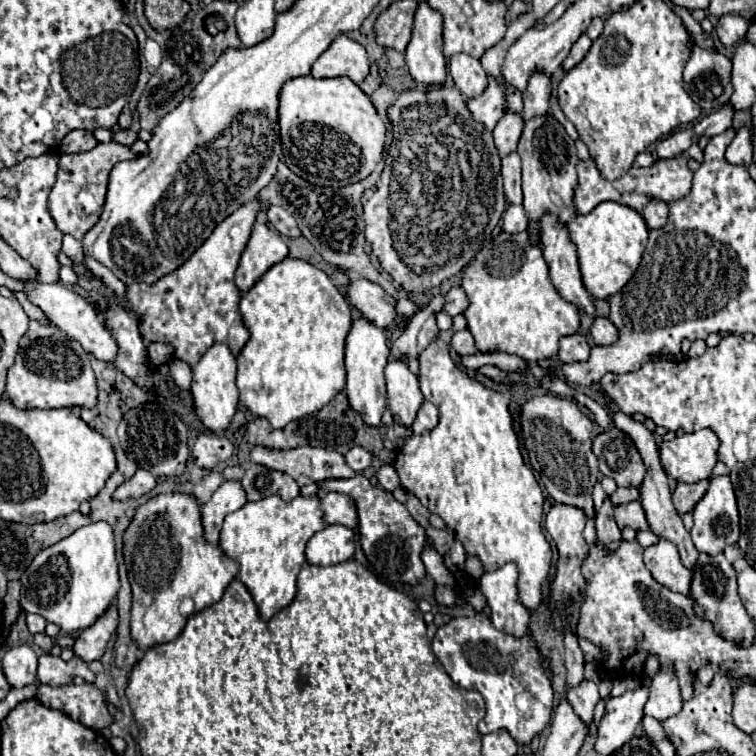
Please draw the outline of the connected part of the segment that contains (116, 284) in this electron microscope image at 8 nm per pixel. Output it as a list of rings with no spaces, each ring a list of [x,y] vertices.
[[[86,257],[85,264],[91,272],[101,278],[104,284],[109,287],[118,298],[122,298],[125,295],[126,286],[108,268],[92,257]]]

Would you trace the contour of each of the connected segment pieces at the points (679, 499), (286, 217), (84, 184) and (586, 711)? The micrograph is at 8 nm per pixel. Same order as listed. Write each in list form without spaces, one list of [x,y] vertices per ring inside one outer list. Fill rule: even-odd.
[[[697,481],[693,485],[685,485],[685,483],[679,483],[675,493],[673,493],[673,503],[675,503],[675,509],[679,515],[683,513],[689,513],[693,511],[693,507],[697,505],[697,501],[705,495],[709,487],[709,481]]]
[[[269,205],[267,207],[267,219],[269,223],[285,237],[301,237],[301,231],[293,219],[291,213],[287,213],[283,207],[277,205]]]
[[[97,143],[97,147],[93,147],[91,151],[85,151],[85,153],[71,153],[71,155],[61,155],[59,157],[59,171],[57,171],[57,179],[55,179],[55,185],[49,193],[49,213],[57,225],[57,229],[61,233],[69,233],[73,235],[75,239],[83,239],[83,235],[99,221],[99,215],[101,215],[101,209],[103,209],[103,203],[105,203],[105,193],[107,193],[107,183],[109,183],[109,173],[111,169],[119,163],[119,161],[131,161],[135,159],[137,153],[131,151],[131,147],[127,145],[121,145],[121,143]],[[81,191],[87,191],[91,193],[97,203],[99,203],[99,209],[91,215],[87,215],[85,211],[79,209],[79,203],[77,203],[77,195]]]
[[[583,679],[581,685],[577,687],[569,687],[565,691],[569,703],[573,705],[573,709],[577,711],[577,715],[589,725],[591,719],[593,719],[593,707],[597,705],[599,701],[599,691],[597,691],[597,685],[593,681],[587,681]]]

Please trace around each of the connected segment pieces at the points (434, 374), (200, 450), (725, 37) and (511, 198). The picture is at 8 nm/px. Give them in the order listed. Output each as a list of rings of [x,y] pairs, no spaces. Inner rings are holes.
[[[435,337],[435,341],[431,341],[419,355],[419,365],[423,397],[429,401],[439,401],[439,425],[429,435],[411,435],[405,439],[405,445],[397,449],[393,467],[397,469],[401,487],[419,497],[421,505],[425,505],[431,513],[437,513],[445,521],[447,531],[463,543],[469,557],[477,557],[483,563],[485,571],[495,571],[507,561],[513,561],[519,571],[519,601],[529,611],[537,611],[541,605],[541,585],[551,569],[551,545],[541,531],[543,493],[533,471],[523,461],[519,441],[513,431],[509,413],[511,397],[483,387],[457,369],[449,357],[449,345],[439,337]]]
[[[203,433],[193,445],[193,461],[203,469],[213,469],[219,461],[225,461],[233,455],[233,443],[215,433]]]
[[[725,15],[719,19],[717,27],[715,27],[715,35],[719,37],[719,41],[725,47],[733,47],[737,41],[741,41],[745,37],[749,29],[749,23],[739,17],[739,15]]]
[[[517,153],[507,155],[501,161],[501,175],[503,175],[503,187],[505,197],[511,205],[521,205],[523,193],[521,193],[521,157]]]

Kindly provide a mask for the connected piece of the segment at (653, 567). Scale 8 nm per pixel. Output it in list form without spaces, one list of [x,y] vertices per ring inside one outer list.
[[[659,539],[657,545],[645,549],[645,565],[655,577],[657,583],[669,587],[671,591],[689,593],[689,569],[681,565],[677,547],[665,539]]]

